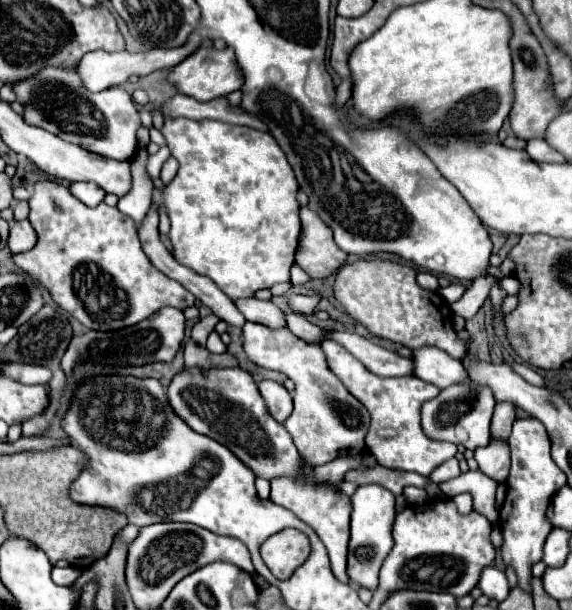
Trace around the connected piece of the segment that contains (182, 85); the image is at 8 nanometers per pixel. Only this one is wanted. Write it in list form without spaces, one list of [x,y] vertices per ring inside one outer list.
[[[200,47],[196,53],[186,57],[180,65],[176,65],[170,71],[168,81],[174,83],[180,93],[190,95],[190,97],[194,97],[198,101],[212,101],[216,97],[230,95],[232,91],[238,91],[244,85],[242,71],[238,67],[238,61],[234,57],[232,47],[224,47],[220,51],[214,49],[214,47]]]

